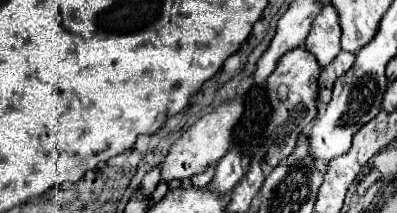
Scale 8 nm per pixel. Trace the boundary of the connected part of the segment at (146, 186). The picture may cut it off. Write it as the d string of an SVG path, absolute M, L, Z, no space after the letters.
M154 167L152 171L148 171L148 173L144 175L144 179L142 179L140 187L138 187L138 193L144 193L144 195L154 193L158 181L160 181L160 167Z

